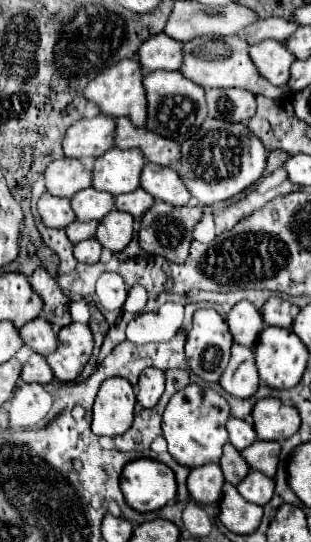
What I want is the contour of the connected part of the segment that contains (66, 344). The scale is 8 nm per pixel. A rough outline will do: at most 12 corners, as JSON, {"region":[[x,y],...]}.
{"region":[[88,323],[60,329],[46,361],[70,383],[88,363],[94,335]]}

